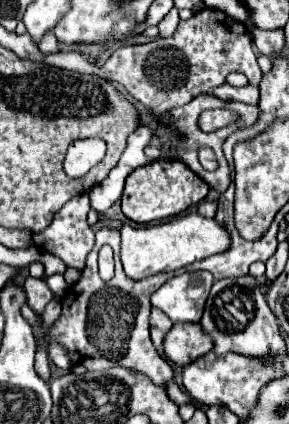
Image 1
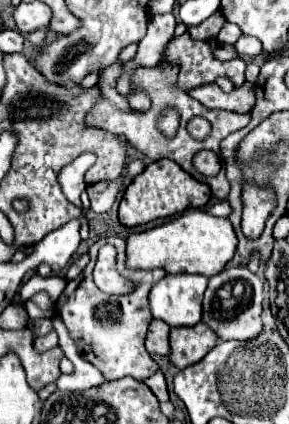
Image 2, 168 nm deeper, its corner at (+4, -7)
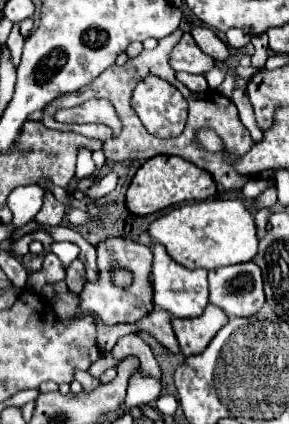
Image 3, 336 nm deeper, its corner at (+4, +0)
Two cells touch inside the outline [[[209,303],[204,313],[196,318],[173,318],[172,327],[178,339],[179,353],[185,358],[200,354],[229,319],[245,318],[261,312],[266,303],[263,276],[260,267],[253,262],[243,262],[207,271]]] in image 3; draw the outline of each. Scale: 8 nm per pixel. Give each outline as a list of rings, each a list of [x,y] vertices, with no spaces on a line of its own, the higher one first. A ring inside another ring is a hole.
[[[243,262],[207,271],[209,282],[209,304],[218,307],[232,318],[245,318],[261,312],[266,303],[263,276],[260,267],[253,262]]]
[[[209,303],[204,313],[196,318],[173,318],[172,327],[178,339],[179,353],[185,358],[202,353],[228,321],[224,311]]]

